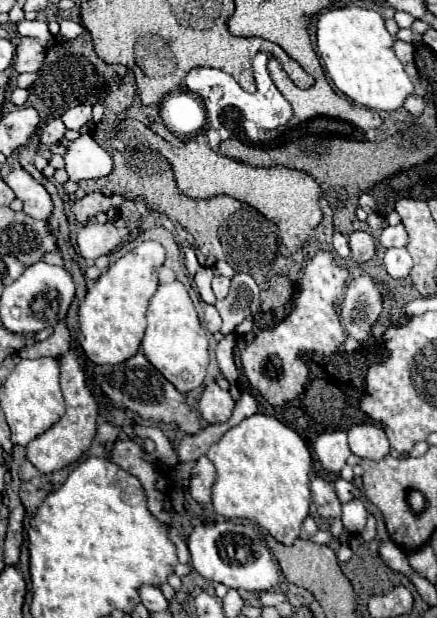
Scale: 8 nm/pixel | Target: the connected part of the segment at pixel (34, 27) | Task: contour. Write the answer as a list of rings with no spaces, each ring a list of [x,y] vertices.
[[[20,21],[18,25],[18,33],[20,33],[20,37],[32,37],[32,39],[36,39],[44,49],[50,49],[52,47],[52,35],[50,35],[50,31],[48,31],[48,27],[46,27],[46,23],[44,21]]]

